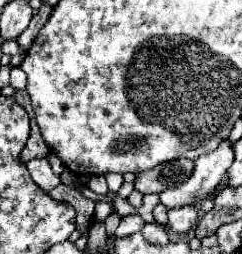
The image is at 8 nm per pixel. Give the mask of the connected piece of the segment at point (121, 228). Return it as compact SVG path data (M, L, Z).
M138 214L123 217L115 232L116 237L124 237L141 231L145 222Z

